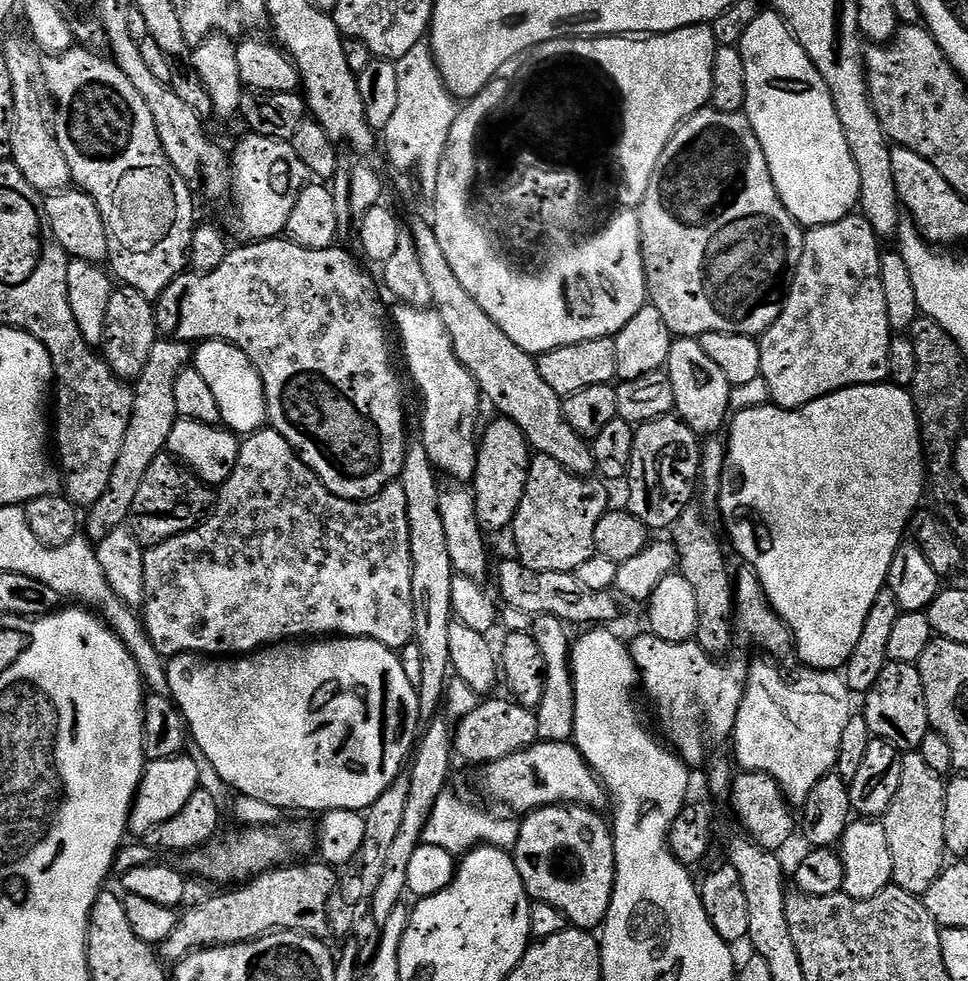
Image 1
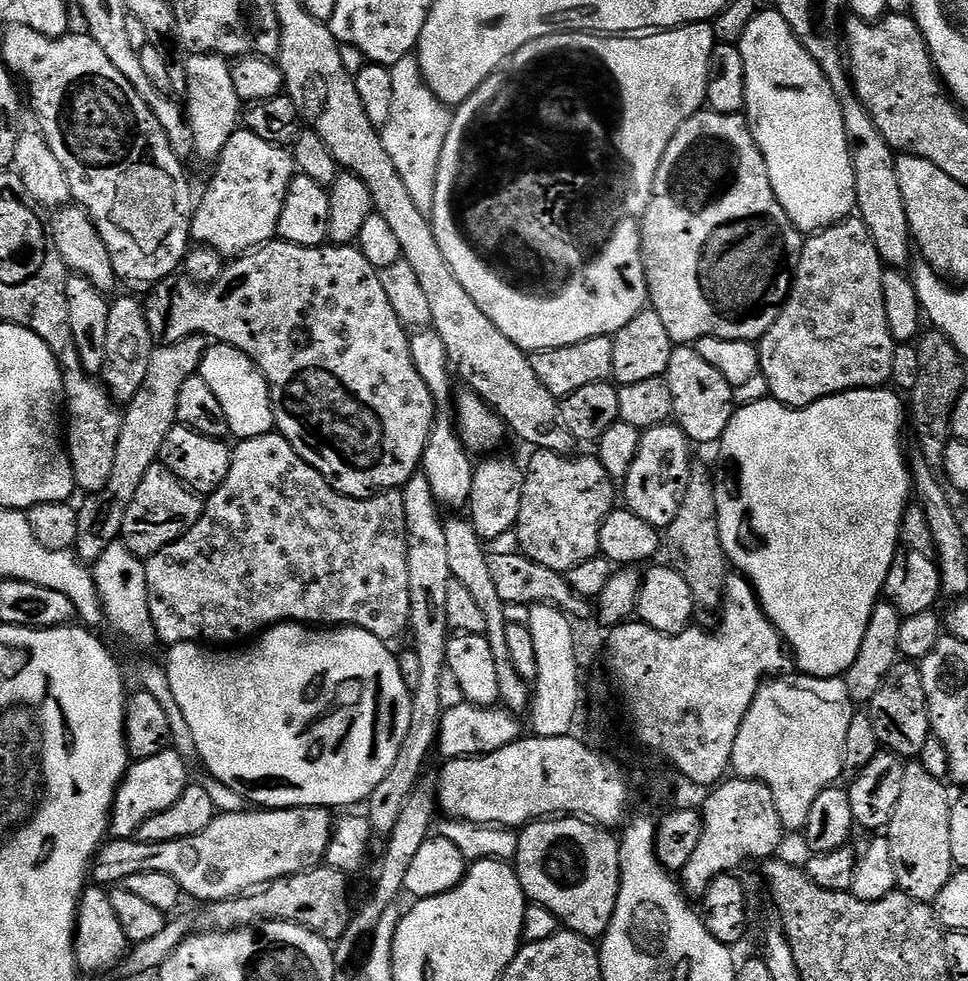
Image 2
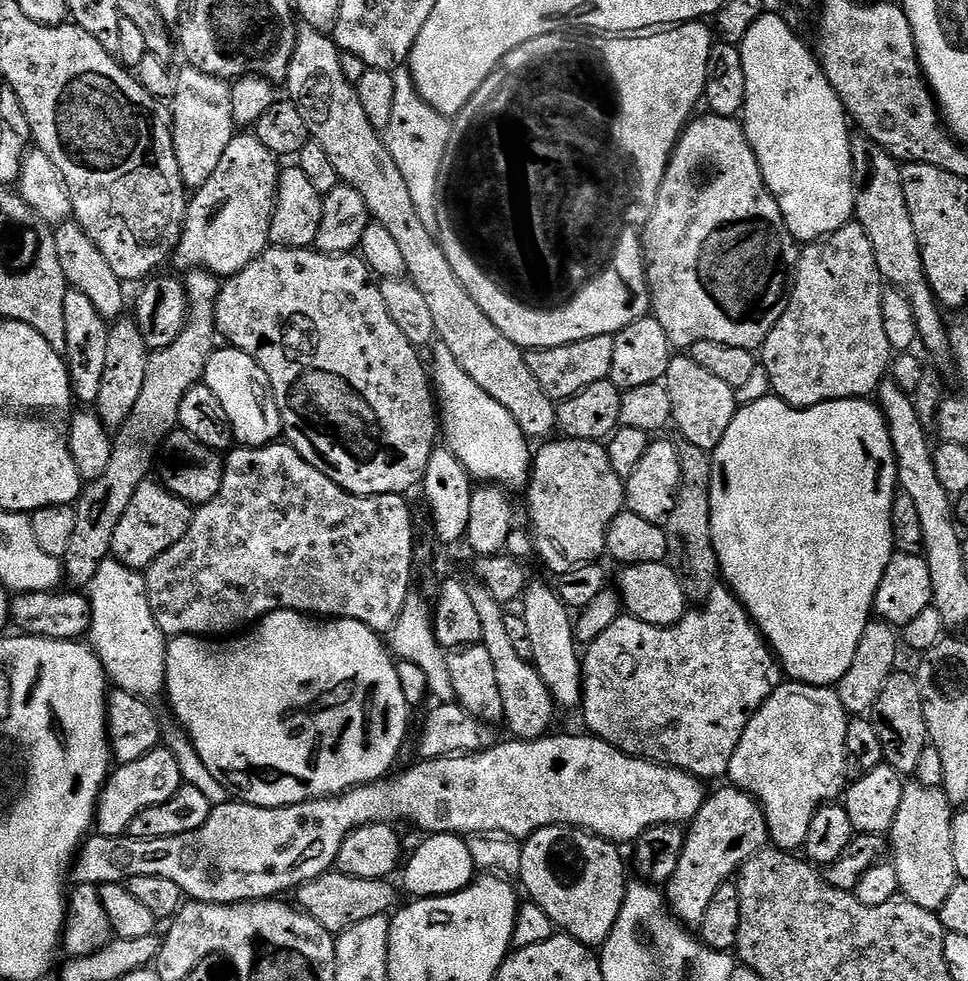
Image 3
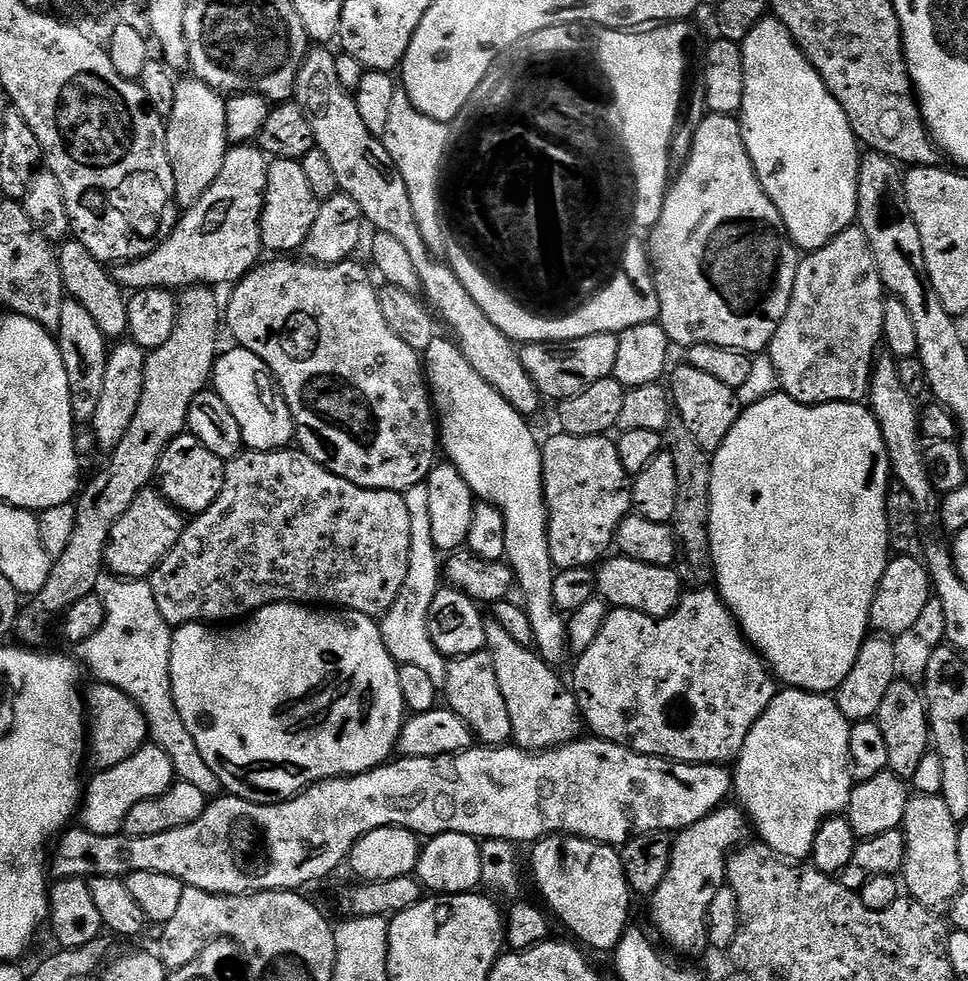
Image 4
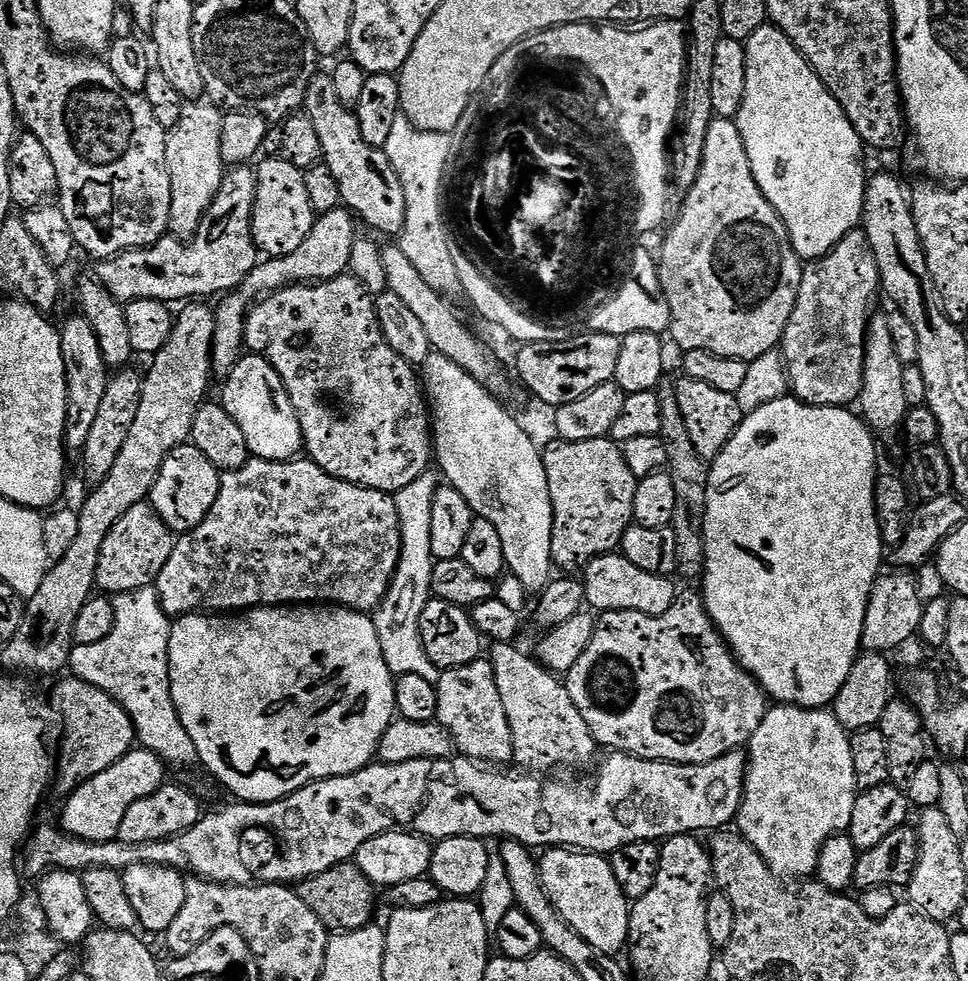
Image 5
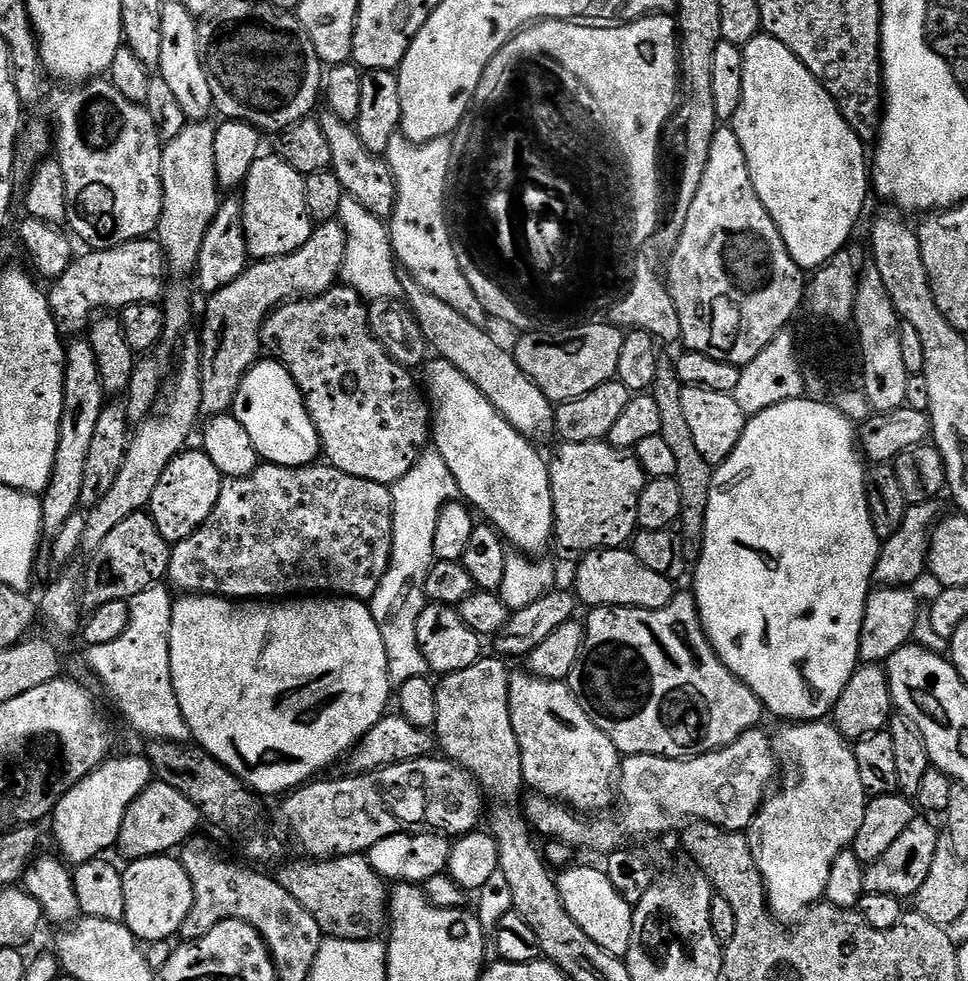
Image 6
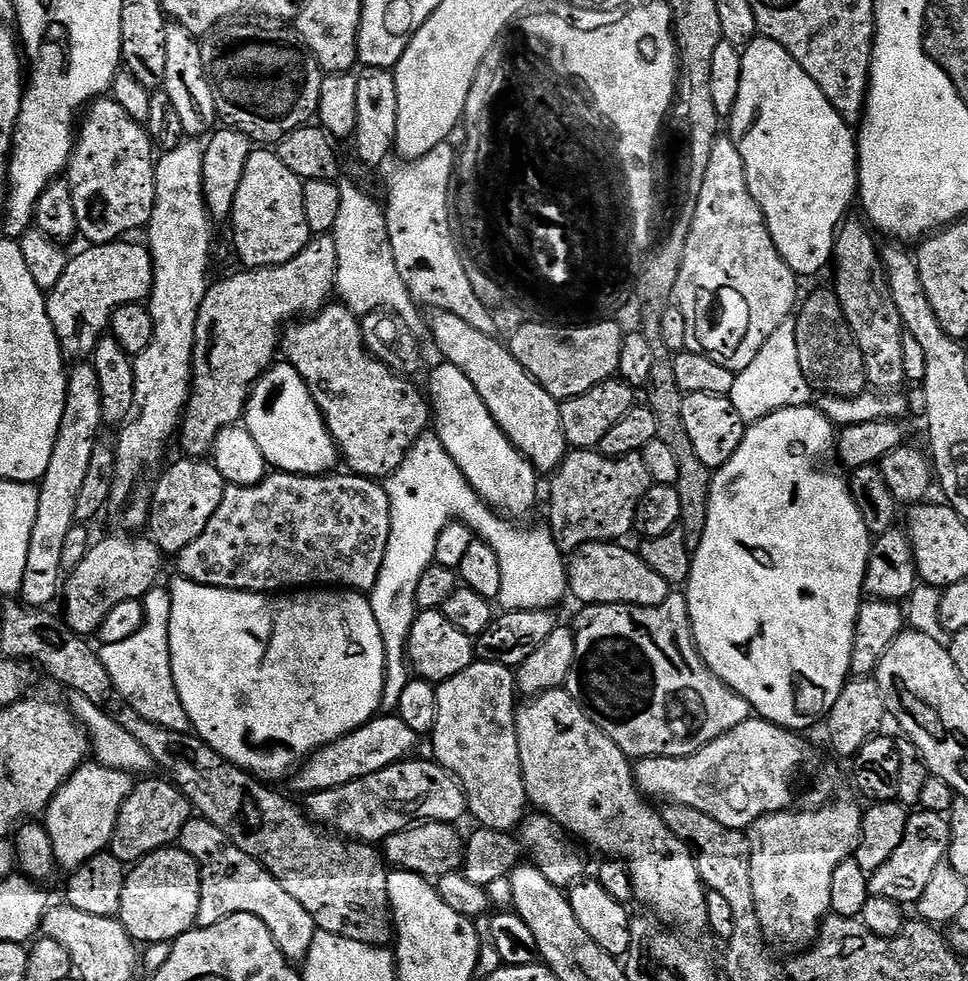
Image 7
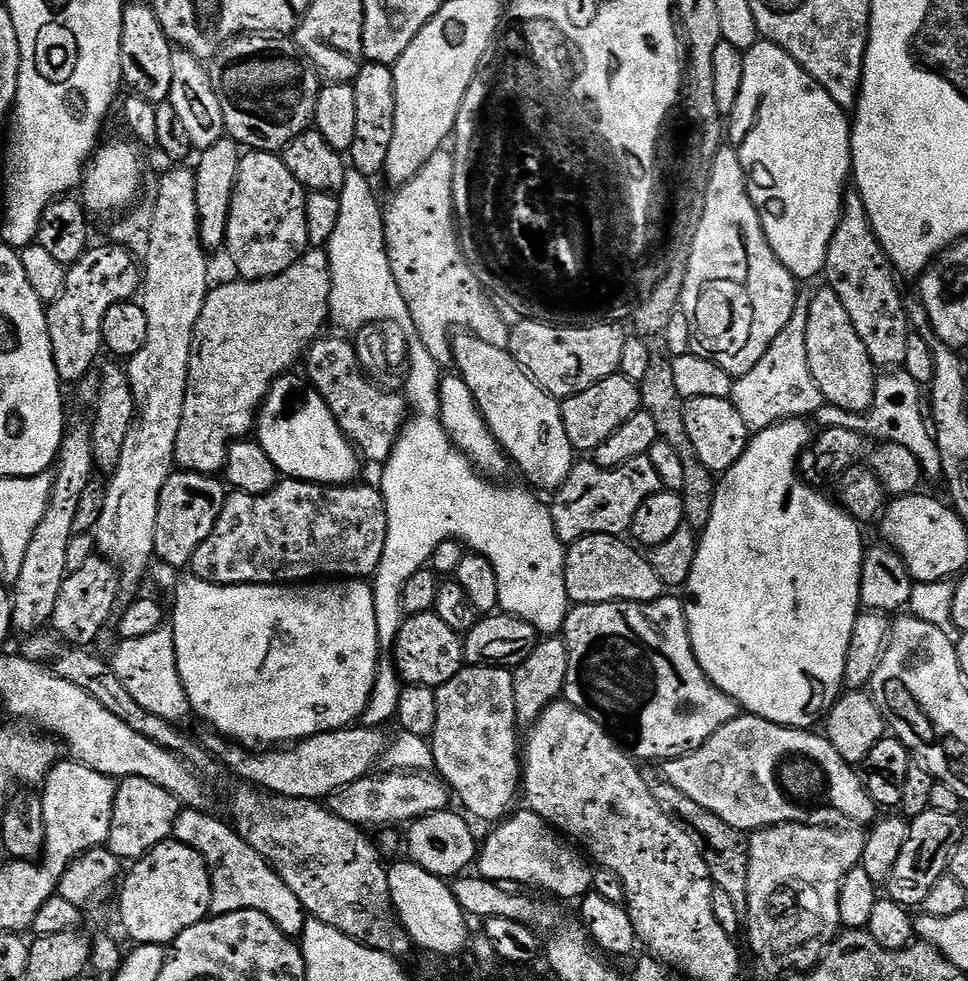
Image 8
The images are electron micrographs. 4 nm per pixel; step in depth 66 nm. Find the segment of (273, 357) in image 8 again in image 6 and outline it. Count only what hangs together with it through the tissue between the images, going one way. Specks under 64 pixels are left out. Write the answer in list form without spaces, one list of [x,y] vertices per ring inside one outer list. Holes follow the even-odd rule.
[[[339,219],[328,220],[324,224],[316,224],[306,246],[294,250],[294,254],[249,263],[244,272],[230,282],[230,286],[222,286],[222,290],[207,297],[204,333],[198,336],[202,370],[200,411],[205,417],[219,416],[231,409],[242,378],[261,359],[260,332],[268,313],[275,312],[282,304],[321,296],[337,287],[345,254],[346,230]]]

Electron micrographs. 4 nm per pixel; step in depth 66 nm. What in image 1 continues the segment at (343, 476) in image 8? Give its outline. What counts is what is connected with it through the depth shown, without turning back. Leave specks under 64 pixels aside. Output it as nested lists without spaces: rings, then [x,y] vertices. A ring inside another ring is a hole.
[[[205,340],[195,349],[194,366],[202,379],[210,385],[214,399],[218,401],[220,424],[243,438],[260,431],[268,424],[268,403],[264,383],[250,358],[238,346],[225,340]]]

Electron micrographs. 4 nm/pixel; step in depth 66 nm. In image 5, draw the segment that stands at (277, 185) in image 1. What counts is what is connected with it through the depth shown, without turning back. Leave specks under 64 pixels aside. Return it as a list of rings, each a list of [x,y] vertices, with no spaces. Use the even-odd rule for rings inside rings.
[[[236,166],[225,171],[224,184],[191,240],[185,242],[166,234],[149,248],[120,252],[95,265],[95,279],[121,302],[142,298],[192,302],[197,298],[208,298],[204,296],[219,297],[236,291],[258,263],[258,249],[252,237],[255,197],[256,173],[251,167]]]

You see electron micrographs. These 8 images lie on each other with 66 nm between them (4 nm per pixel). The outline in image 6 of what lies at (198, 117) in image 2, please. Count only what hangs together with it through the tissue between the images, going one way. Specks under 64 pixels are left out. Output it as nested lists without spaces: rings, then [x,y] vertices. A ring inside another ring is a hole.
[[[189,122],[178,138],[163,145],[162,154],[162,218],[154,236],[160,241],[169,273],[184,276],[195,273],[196,263],[206,238],[206,230],[214,222],[222,203],[222,194],[214,174],[215,127],[208,122]]]

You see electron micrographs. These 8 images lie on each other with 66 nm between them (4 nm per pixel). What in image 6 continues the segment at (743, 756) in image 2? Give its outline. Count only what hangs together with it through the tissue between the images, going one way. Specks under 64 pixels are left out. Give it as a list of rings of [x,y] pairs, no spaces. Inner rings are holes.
[[[809,720],[807,722],[788,722],[783,727],[784,729],[777,736],[773,735],[771,737],[771,742],[772,750],[776,753],[779,767],[782,769],[782,780],[784,776],[784,789],[776,793],[773,791],[760,805],[760,808],[756,811],[756,817],[752,819],[752,823],[746,829],[746,835],[750,850],[756,854],[758,870],[764,879],[764,889],[768,895],[768,909],[777,920],[789,922],[788,920],[796,919],[796,921],[799,921],[813,904],[821,903],[825,899],[826,882],[830,882],[830,866],[834,866],[834,858],[838,858],[840,852],[851,849],[854,838],[858,834],[858,826],[862,826],[862,814],[866,814],[866,806],[870,797],[862,786],[862,778],[858,775],[858,762],[853,745],[844,739],[835,723],[825,722],[824,720]]]

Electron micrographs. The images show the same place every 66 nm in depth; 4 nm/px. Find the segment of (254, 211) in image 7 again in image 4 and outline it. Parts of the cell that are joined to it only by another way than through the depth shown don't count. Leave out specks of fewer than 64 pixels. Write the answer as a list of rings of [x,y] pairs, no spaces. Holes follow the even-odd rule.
[[[273,159],[268,166],[264,209],[260,219],[260,242],[272,254],[296,254],[301,251],[314,226],[320,204],[314,190],[310,190],[306,174],[298,160]]]

